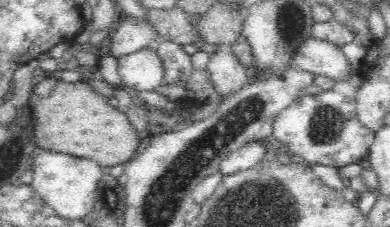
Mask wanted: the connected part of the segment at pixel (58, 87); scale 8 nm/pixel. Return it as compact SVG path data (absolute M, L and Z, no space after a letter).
M46 75L30 98L35 108L35 141L42 149L59 150L100 167L111 167L127 165L141 148L142 133L125 112L108 104L107 98L93 91L86 82L66 83Z

